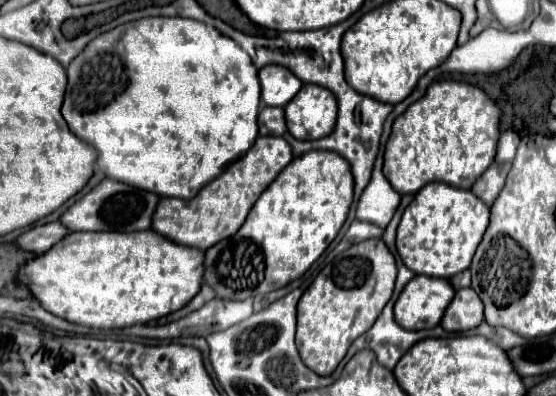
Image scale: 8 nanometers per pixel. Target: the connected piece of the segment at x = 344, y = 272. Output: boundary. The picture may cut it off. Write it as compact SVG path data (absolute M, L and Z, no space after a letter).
M370 238L344 250L330 262L298 302L296 346L302 362L316 374L332 374L350 344L372 328L388 304L396 282L396 260L382 238Z

